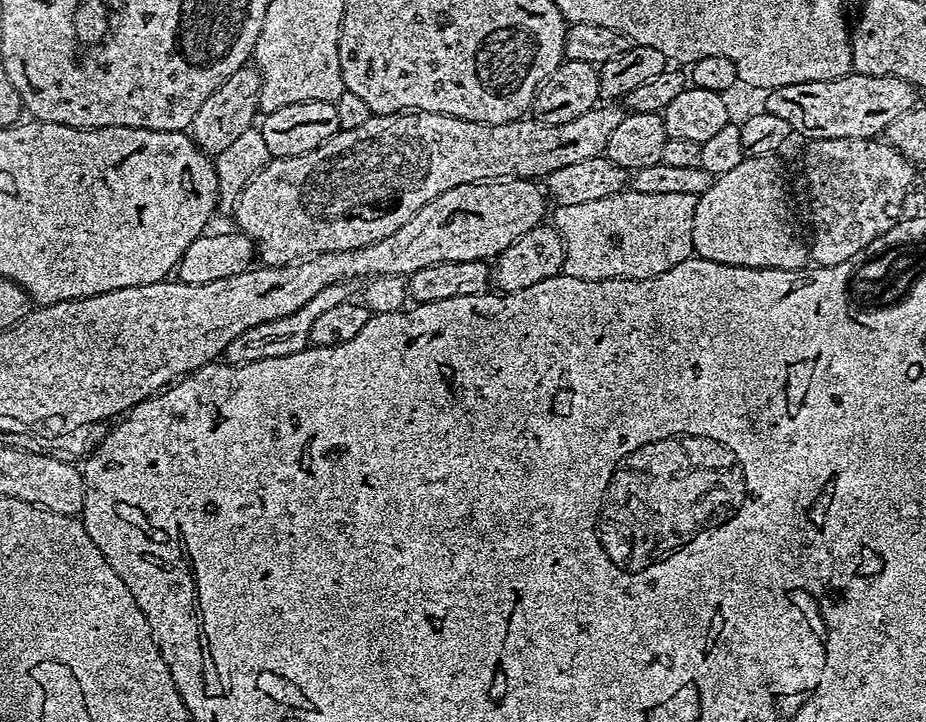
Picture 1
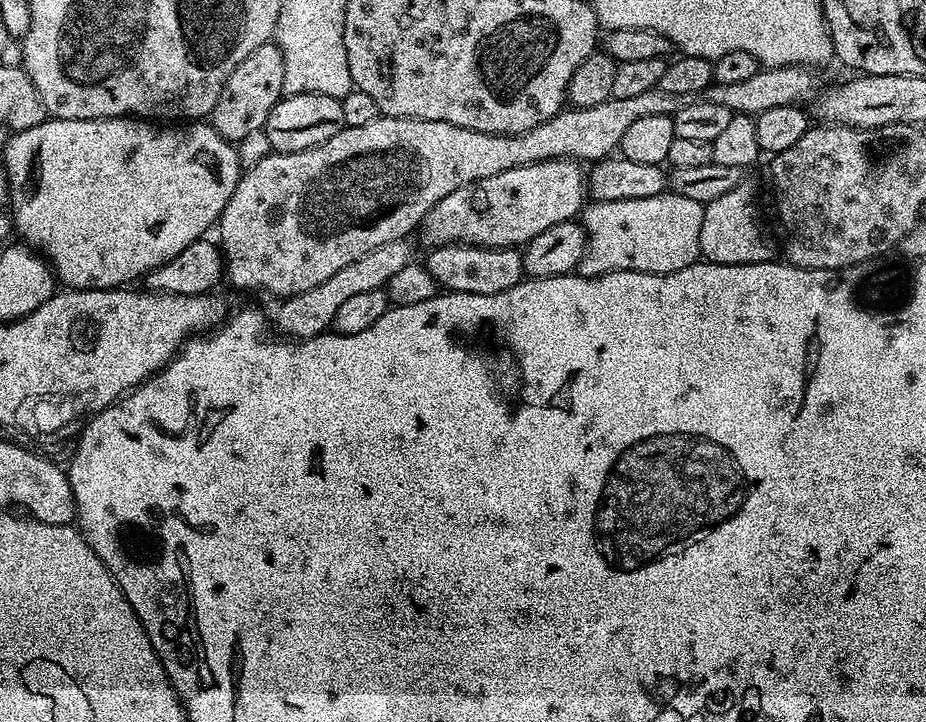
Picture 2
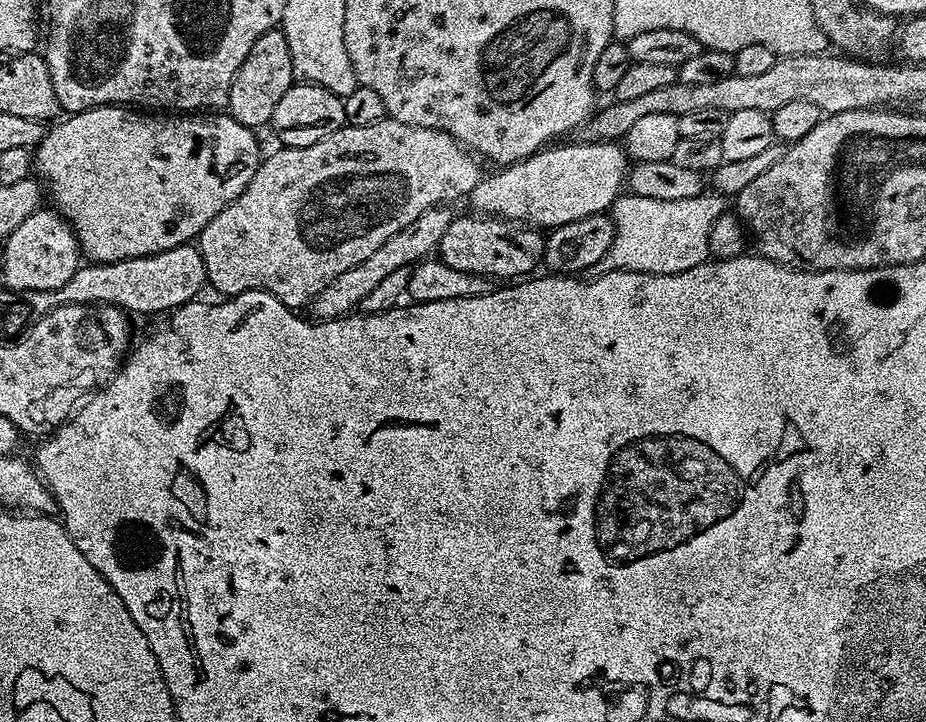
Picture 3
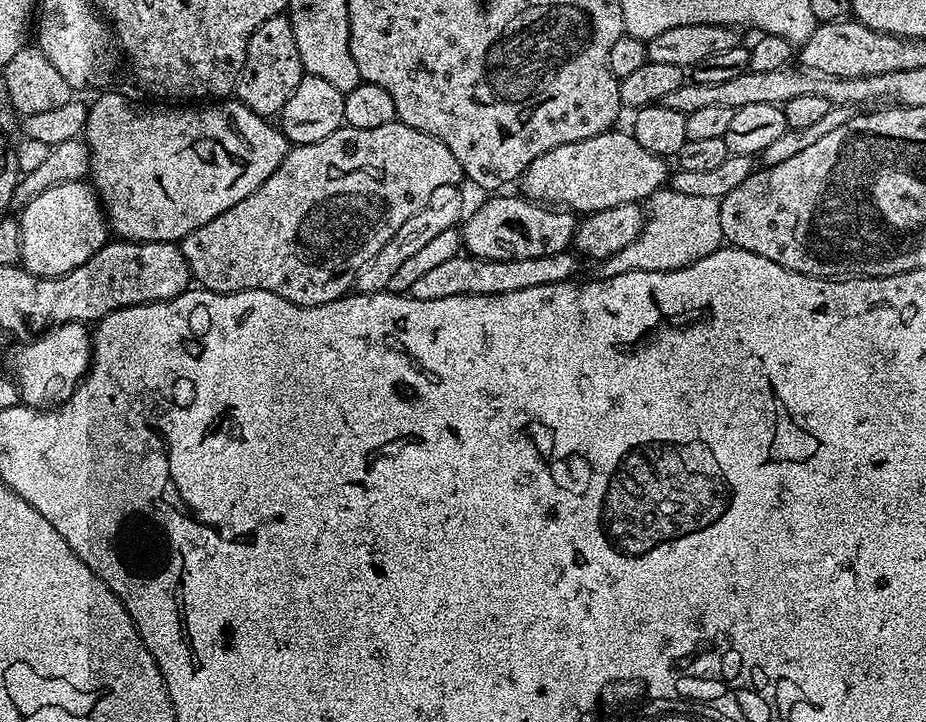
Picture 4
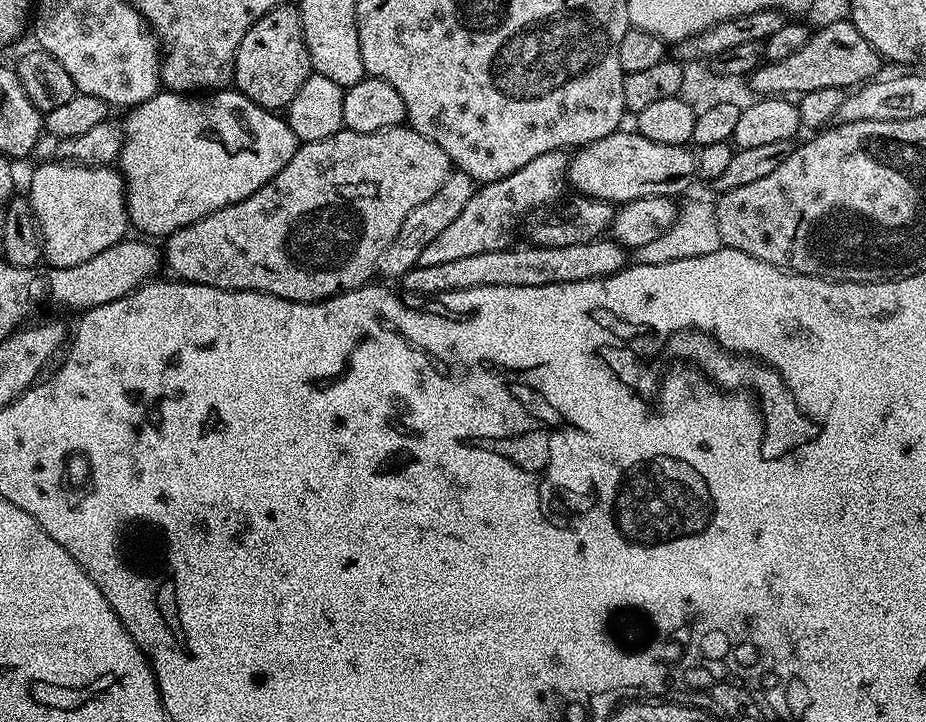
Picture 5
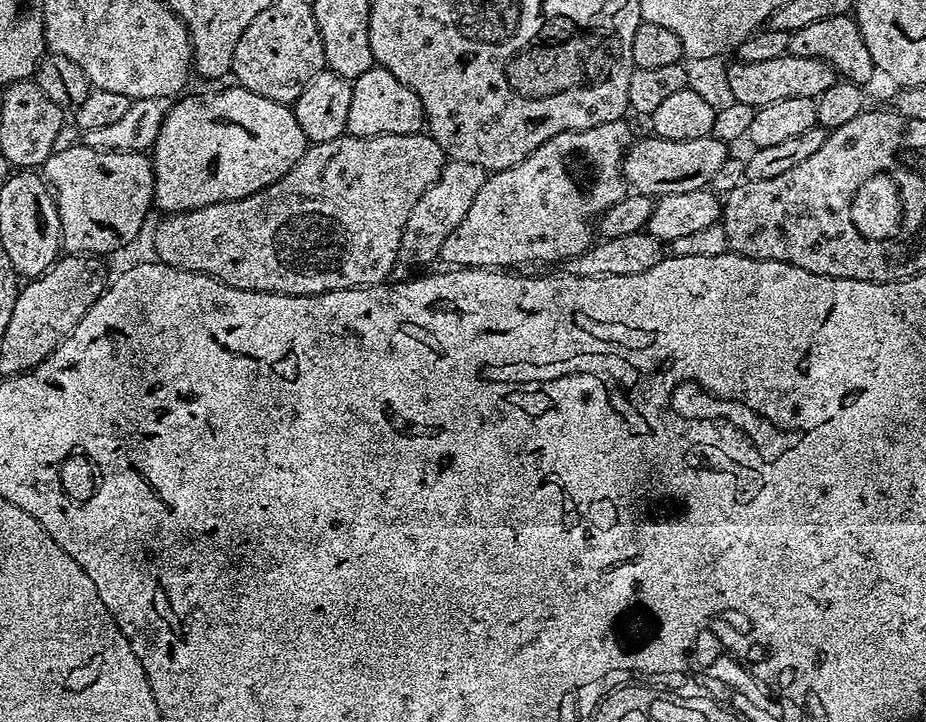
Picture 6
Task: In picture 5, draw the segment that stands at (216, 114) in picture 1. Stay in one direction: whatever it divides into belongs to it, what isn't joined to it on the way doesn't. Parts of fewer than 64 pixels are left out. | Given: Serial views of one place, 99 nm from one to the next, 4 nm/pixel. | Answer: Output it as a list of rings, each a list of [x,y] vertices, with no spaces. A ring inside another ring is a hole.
[[[282,2],[274,10],[262,14],[262,18],[246,30],[246,38],[242,38],[242,46],[238,46],[236,55],[234,88],[258,106],[284,110],[311,72],[300,9],[295,3]]]

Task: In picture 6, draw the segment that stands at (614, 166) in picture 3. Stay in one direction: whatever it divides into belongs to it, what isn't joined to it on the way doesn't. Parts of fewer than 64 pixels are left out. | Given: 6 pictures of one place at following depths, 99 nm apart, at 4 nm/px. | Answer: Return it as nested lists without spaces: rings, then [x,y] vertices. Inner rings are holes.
[[[655,134],[639,140],[629,144],[624,153],[624,183],[633,193],[653,198],[707,189],[712,183],[712,176],[730,156],[729,145],[711,135],[690,138],[690,142],[670,142]]]

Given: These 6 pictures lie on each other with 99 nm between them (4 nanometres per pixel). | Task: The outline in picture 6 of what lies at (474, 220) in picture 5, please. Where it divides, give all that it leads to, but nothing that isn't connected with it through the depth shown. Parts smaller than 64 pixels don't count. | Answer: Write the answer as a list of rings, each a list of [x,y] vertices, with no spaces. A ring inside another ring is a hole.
[[[623,119],[614,122],[606,122],[602,126],[594,126],[590,130],[582,130],[581,132],[560,132],[554,138],[547,140],[542,146],[538,146],[538,150],[534,150],[522,162],[518,162],[518,166],[510,166],[501,172],[493,172],[487,177],[482,186],[482,190],[478,190],[478,195],[474,197],[474,202],[470,206],[470,210],[466,214],[466,218],[462,218],[462,222],[458,222],[458,227],[454,229],[454,234],[450,234],[450,238],[446,238],[446,242],[442,242],[442,250],[439,254],[441,261],[445,260],[445,265],[455,266],[457,268],[487,268],[489,270],[512,270],[515,264],[532,264],[535,260],[557,260],[563,262],[569,260],[571,256],[577,256],[592,247],[594,243],[594,228],[588,225],[588,219],[599,217],[600,213],[606,211],[610,206],[614,206],[619,200],[624,199],[626,195],[626,185],[624,183],[624,174],[622,167],[624,165],[624,153],[627,152],[629,144],[633,143],[634,135],[630,129],[624,125]]]

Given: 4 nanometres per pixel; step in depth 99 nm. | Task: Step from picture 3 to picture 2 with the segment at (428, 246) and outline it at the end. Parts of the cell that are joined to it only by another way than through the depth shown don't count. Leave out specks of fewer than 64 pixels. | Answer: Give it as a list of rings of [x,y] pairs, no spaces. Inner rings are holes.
[[[405,238],[386,242],[386,246],[378,246],[378,250],[370,250],[370,254],[362,254],[362,258],[350,262],[350,266],[342,266],[338,274],[326,278],[326,282],[318,282],[314,290],[302,290],[302,294],[290,296],[279,301],[276,308],[276,324],[285,332],[285,337],[296,340],[309,340],[311,336],[322,336],[331,329],[334,314],[347,300],[365,290],[384,288],[402,270],[402,266],[413,263],[411,239]]]

